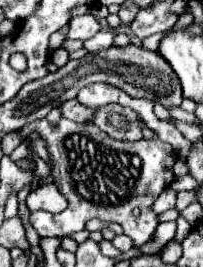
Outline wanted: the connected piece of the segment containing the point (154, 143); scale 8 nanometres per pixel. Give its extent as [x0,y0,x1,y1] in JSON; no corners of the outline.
[19,121,177,247]

